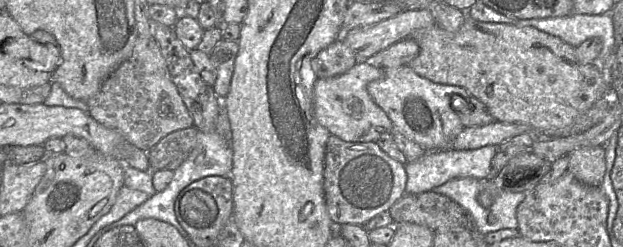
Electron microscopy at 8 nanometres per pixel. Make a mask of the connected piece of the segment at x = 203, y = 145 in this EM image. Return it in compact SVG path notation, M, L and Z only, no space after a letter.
M226 110L220 111L216 129L212 132L201 132L198 130L196 144L192 149L188 158L176 169L173 174L173 183L170 184L161 192L172 193L172 198L169 205L169 210L171 214L172 201L175 200L178 194L189 184L208 176L229 176L231 177L231 171L233 168L233 150L232 150L232 133L229 118Z

